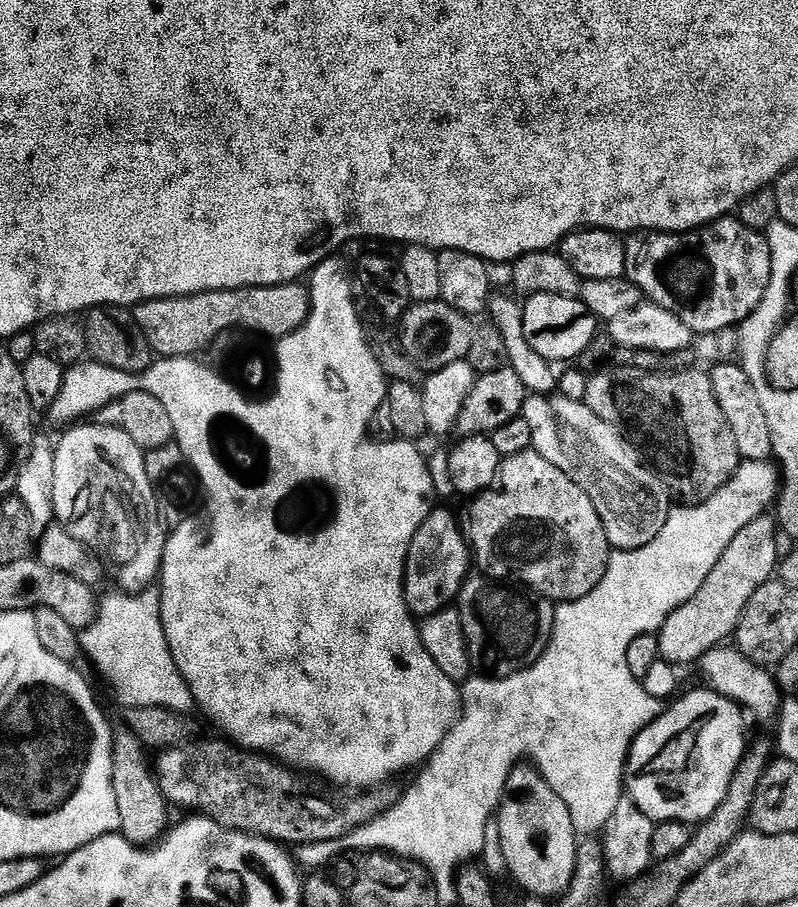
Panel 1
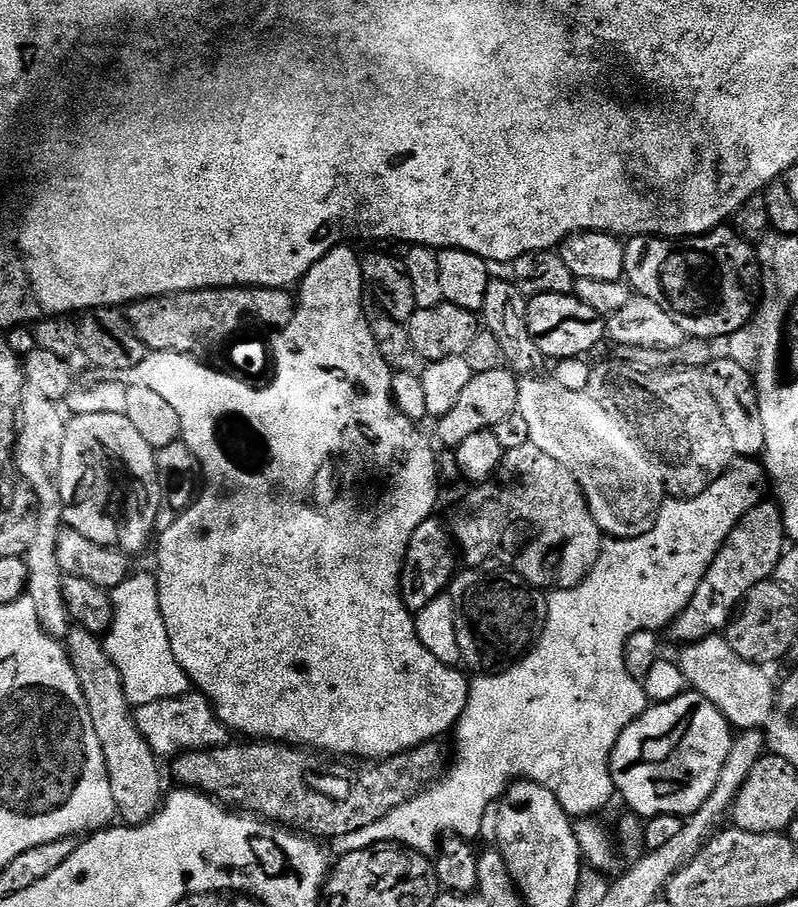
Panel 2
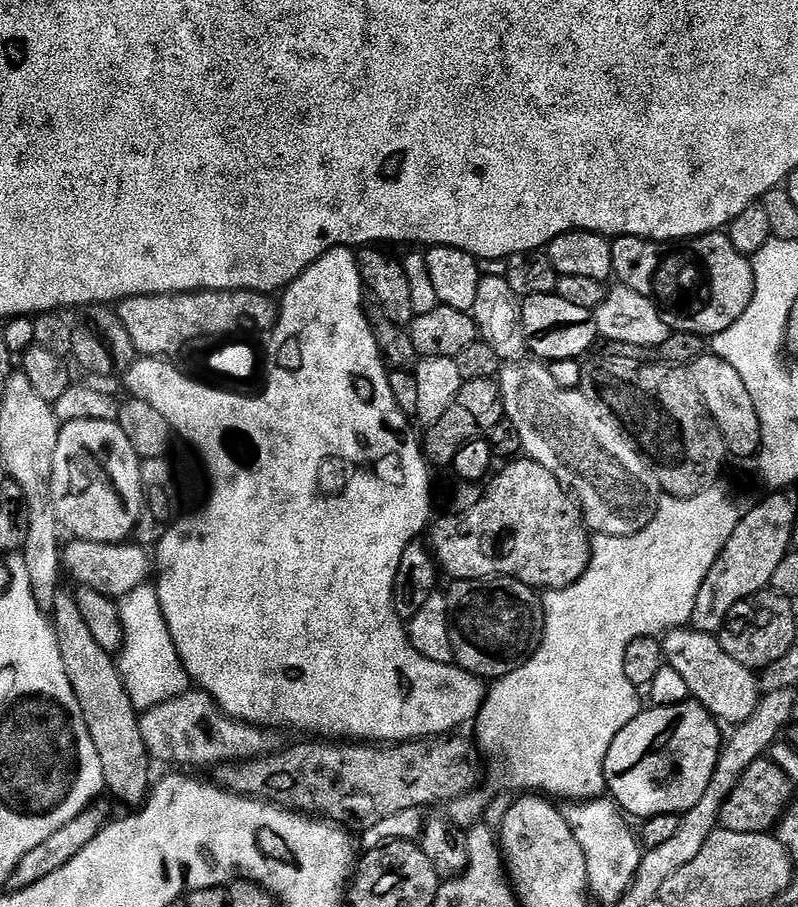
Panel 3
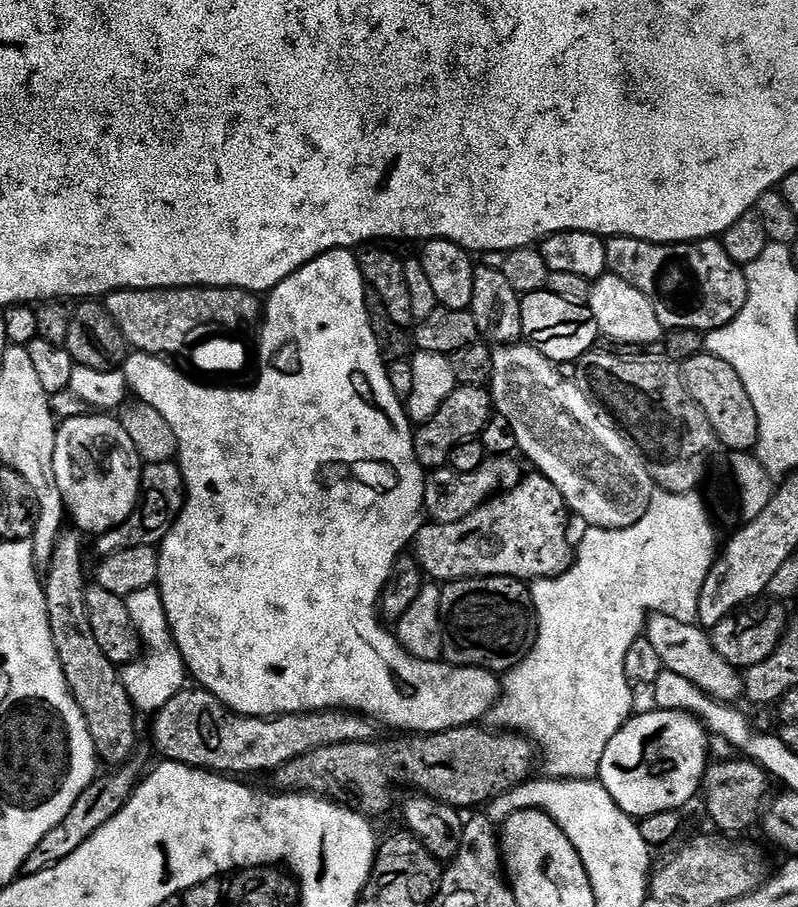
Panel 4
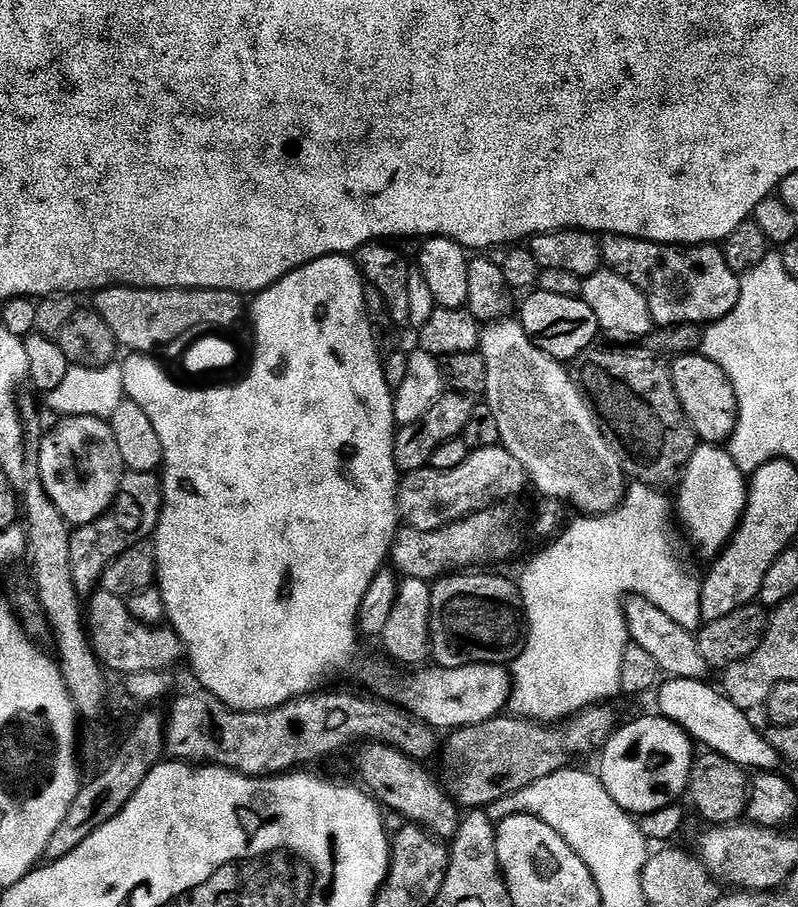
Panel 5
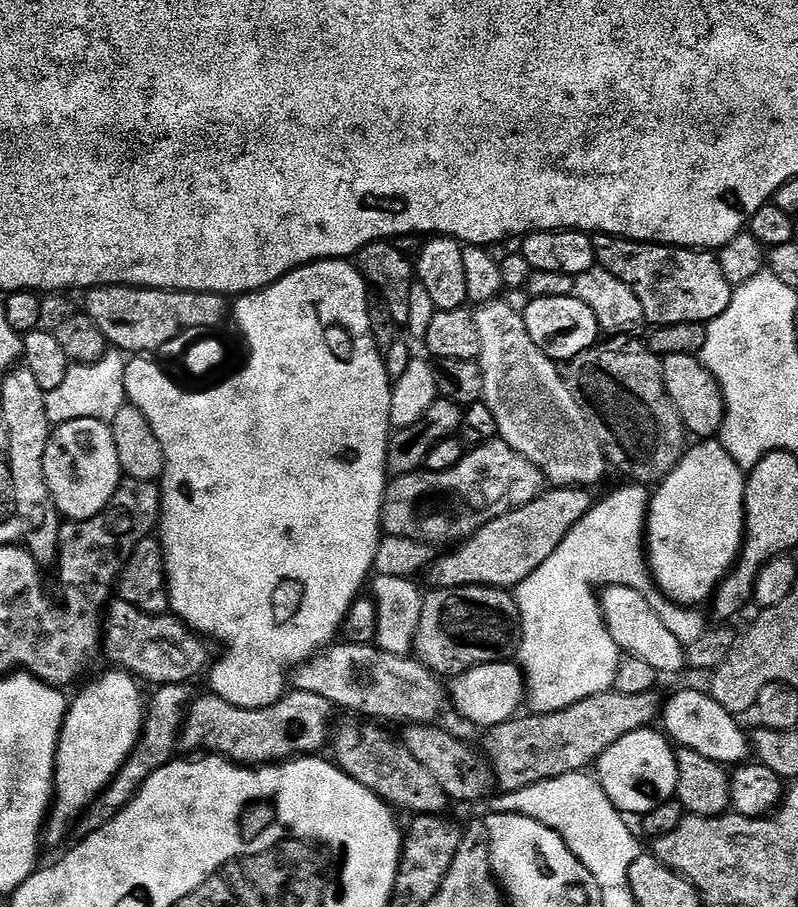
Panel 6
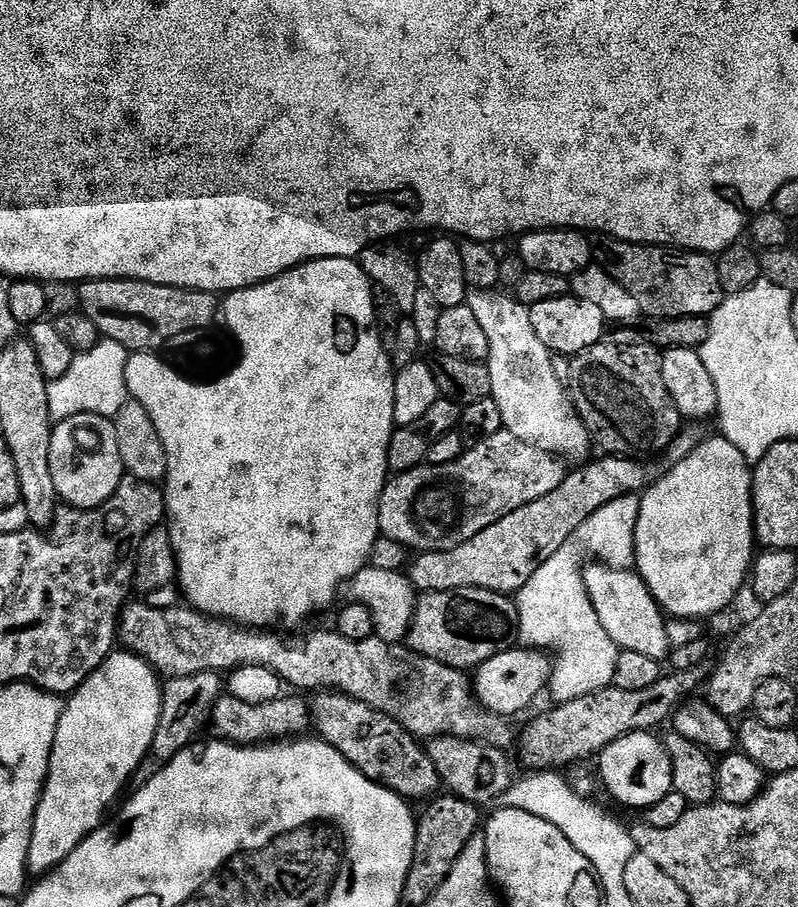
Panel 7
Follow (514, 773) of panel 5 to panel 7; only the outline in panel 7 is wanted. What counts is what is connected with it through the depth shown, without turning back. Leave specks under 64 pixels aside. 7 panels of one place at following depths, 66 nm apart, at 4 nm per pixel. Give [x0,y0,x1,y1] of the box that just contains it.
[518,667,710,770]

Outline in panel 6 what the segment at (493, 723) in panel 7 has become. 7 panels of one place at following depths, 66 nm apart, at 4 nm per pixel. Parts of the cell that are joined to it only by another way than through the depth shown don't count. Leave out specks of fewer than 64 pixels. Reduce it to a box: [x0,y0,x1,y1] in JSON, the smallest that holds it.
[102,598,446,724]

